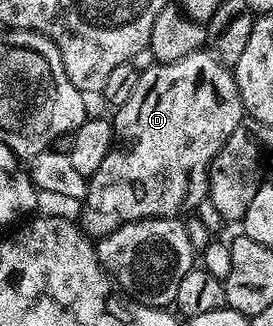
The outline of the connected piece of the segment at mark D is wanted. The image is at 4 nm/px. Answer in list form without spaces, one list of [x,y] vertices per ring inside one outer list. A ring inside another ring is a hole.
[[[198,51],[178,61],[163,61],[150,64],[150,66],[150,69],[142,68],[140,70],[138,83],[135,84],[130,99],[115,109],[113,113],[115,115],[112,114],[115,147],[110,149],[107,159],[103,159],[103,163],[99,163],[99,171],[95,171],[93,176],[88,178],[88,189],[81,207],[79,226],[82,233],[90,239],[103,238],[111,231],[118,229],[119,226],[132,221],[142,221],[148,217],[177,217],[181,208],[189,209],[185,211],[196,210],[197,204],[206,200],[209,191],[209,164],[211,159],[215,159],[219,147],[223,147],[223,143],[227,143],[231,134],[242,128],[241,117],[244,118],[246,112],[241,103],[237,80],[233,78],[230,66],[221,64],[212,52]]]

